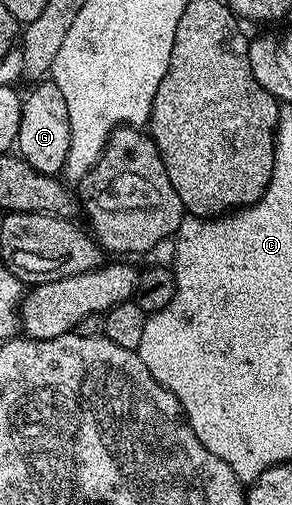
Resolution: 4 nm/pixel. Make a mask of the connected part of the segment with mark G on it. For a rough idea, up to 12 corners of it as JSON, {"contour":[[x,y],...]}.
{"contour":[[60,86],[25,93],[17,155],[45,176],[66,167],[70,127]]}

